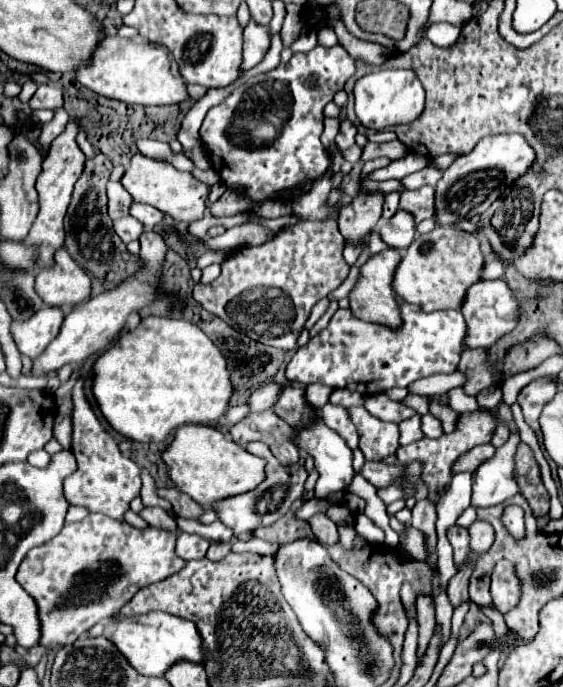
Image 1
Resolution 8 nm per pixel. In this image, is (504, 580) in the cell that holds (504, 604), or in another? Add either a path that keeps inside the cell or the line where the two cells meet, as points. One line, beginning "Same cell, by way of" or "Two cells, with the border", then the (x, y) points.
Same cell, by way of (504, 592)

